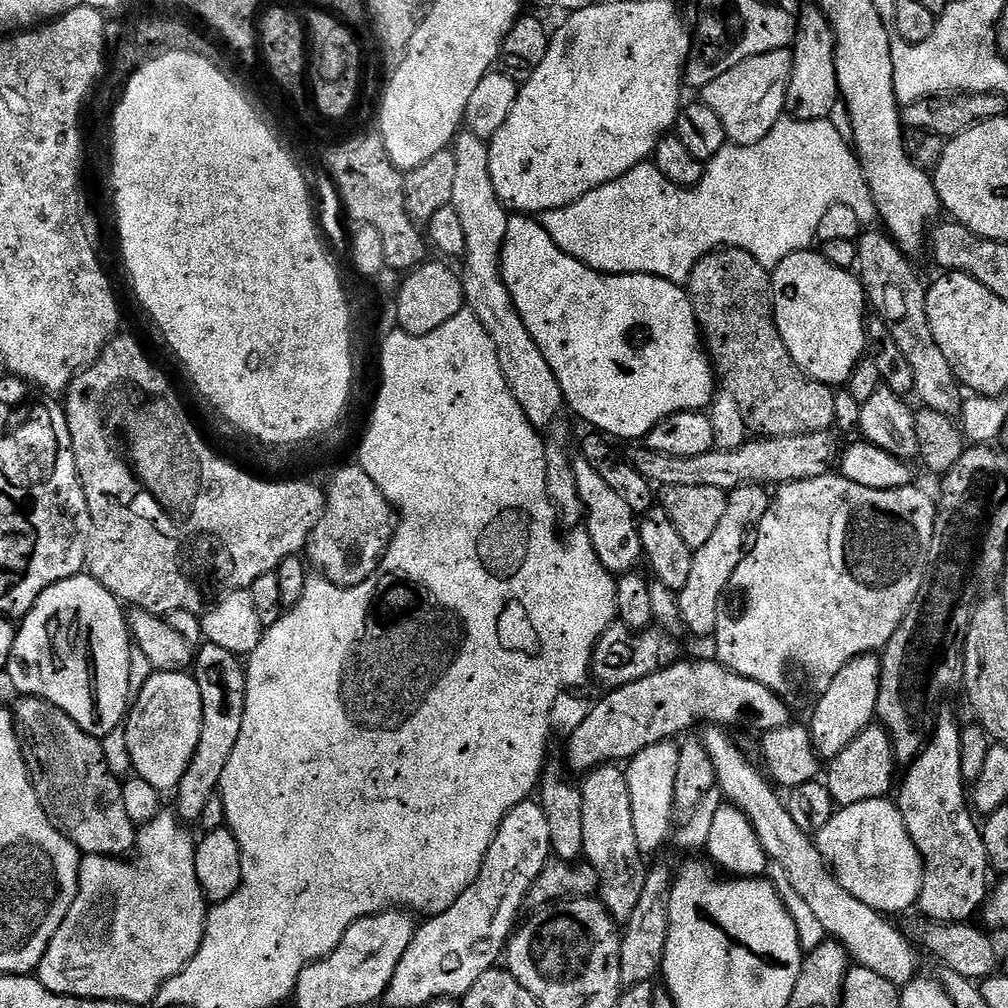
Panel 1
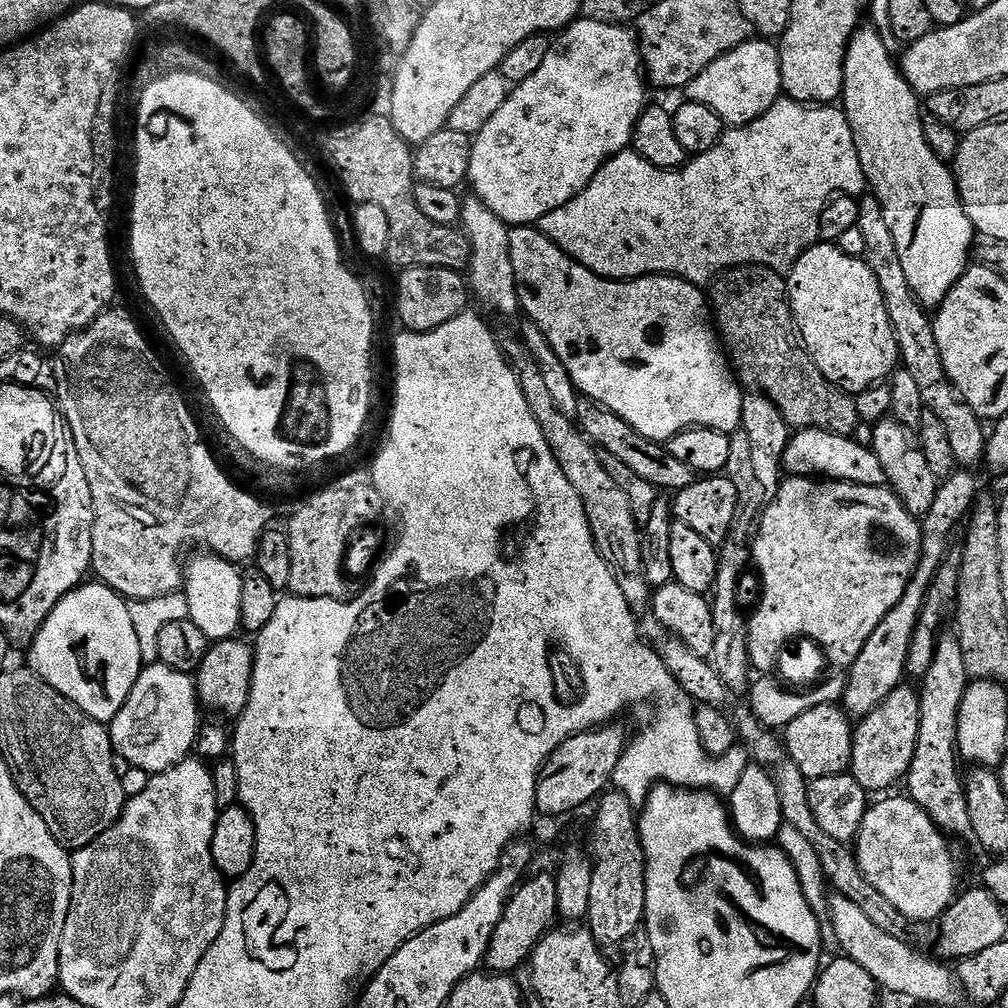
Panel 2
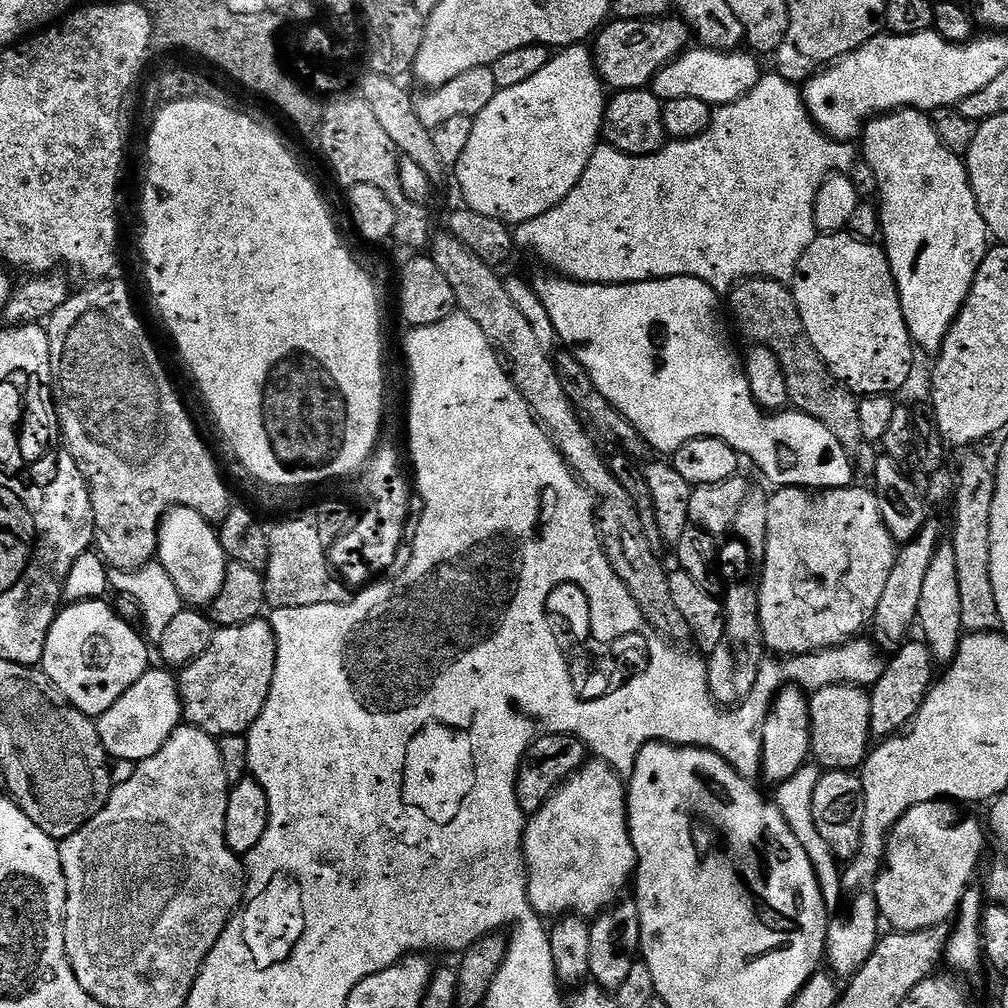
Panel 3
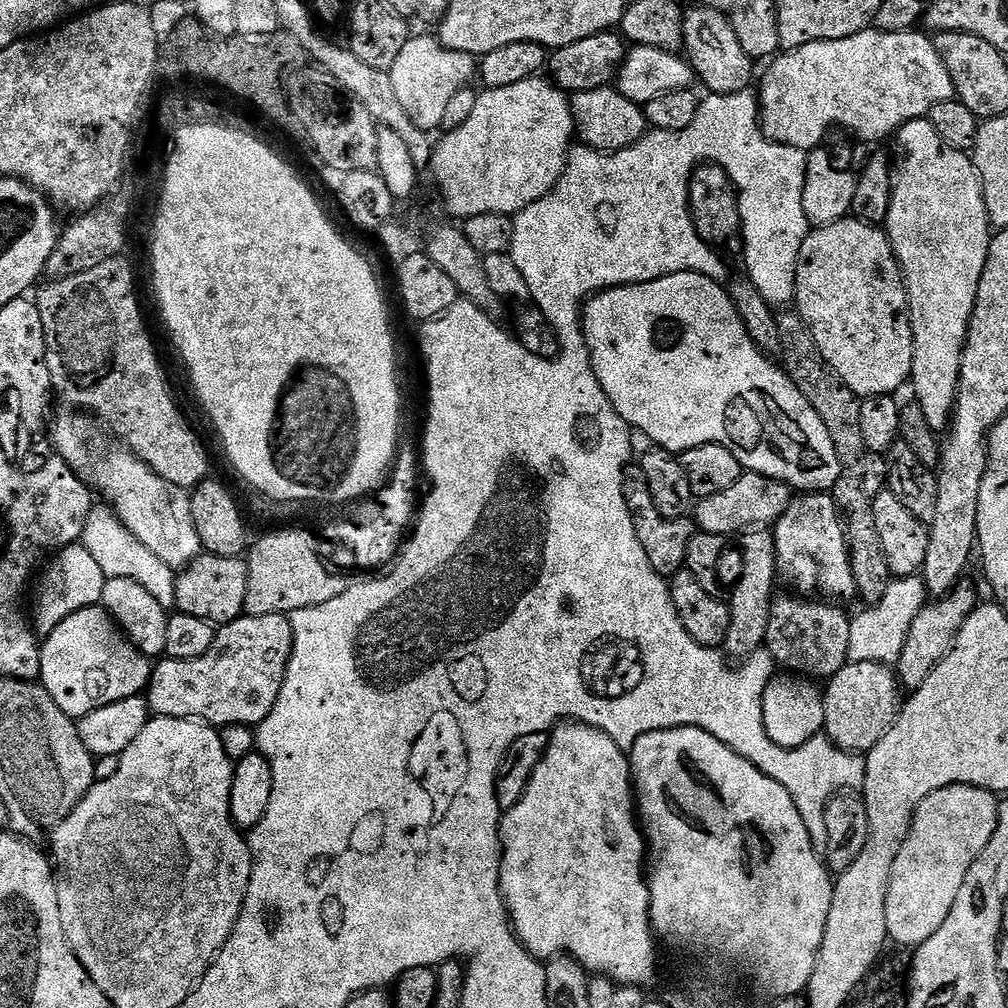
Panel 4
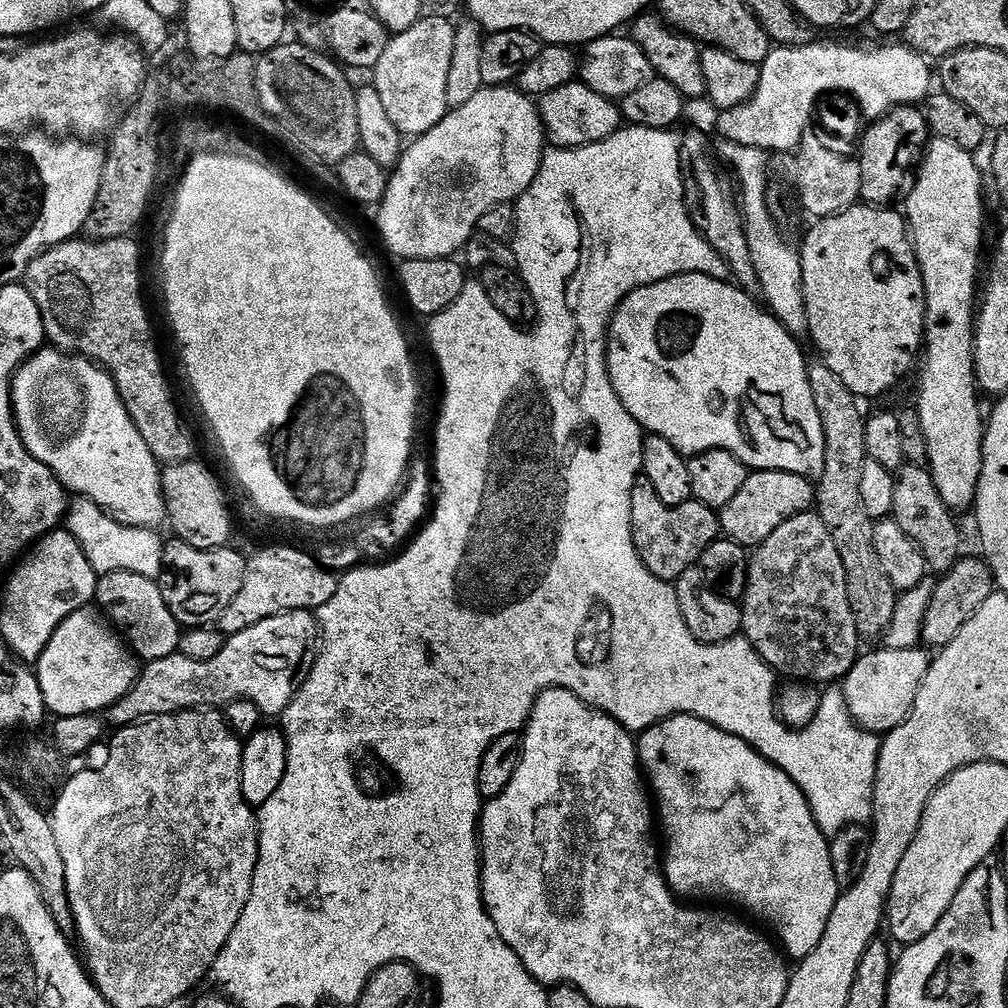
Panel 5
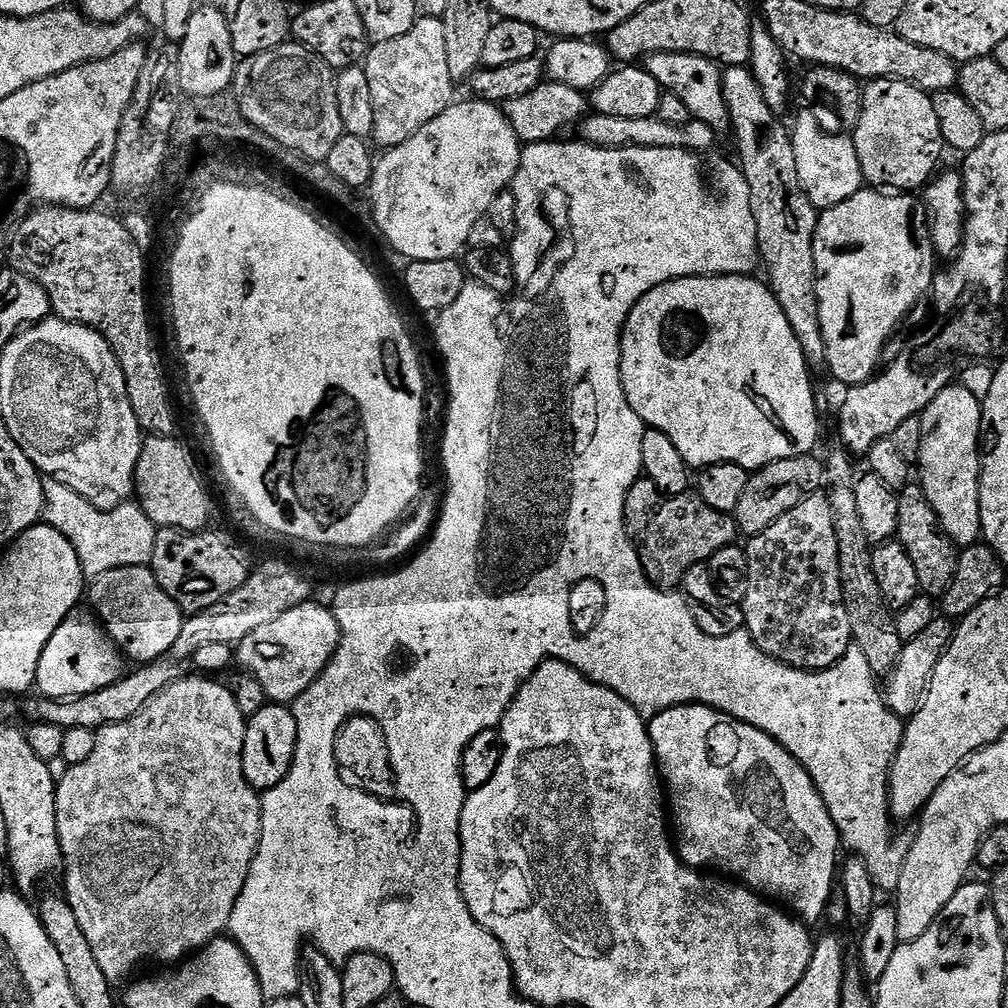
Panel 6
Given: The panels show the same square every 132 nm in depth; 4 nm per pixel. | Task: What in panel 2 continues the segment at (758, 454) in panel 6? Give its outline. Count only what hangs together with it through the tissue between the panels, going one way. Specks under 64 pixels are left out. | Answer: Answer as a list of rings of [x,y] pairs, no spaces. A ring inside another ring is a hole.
[[[536,226],[513,227],[508,237],[510,238],[510,262],[514,262],[514,278],[523,315],[533,320],[538,330],[542,330],[542,334],[546,334],[546,342],[550,342],[554,354],[562,358],[562,366],[566,366],[566,374],[570,374],[581,397],[598,402],[603,408],[609,408],[614,414],[618,414],[618,418],[630,422],[630,426],[634,426],[638,434],[657,442],[670,441],[685,428],[713,428],[729,434],[740,428],[744,401],[742,384],[722,347],[722,341],[710,311],[709,297],[705,293],[703,296],[700,293],[703,291],[697,285],[691,284],[689,280],[680,280],[677,276],[640,276],[636,280],[608,280],[604,276],[594,274],[574,258],[570,258]],[[813,428],[799,429],[789,439],[784,455],[783,471],[789,477],[807,476],[826,480],[844,480],[847,484],[881,487],[885,483],[882,462],[872,453],[871,448],[860,446],[847,436],[830,434]]]

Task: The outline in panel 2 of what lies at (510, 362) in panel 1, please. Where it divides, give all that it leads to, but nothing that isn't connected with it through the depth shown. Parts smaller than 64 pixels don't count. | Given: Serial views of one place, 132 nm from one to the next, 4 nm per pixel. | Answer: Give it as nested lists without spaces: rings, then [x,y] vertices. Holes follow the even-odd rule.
[[[469,198],[464,204],[464,209],[459,209],[458,220],[462,231],[468,236],[472,247],[472,261],[468,263],[466,280],[470,285],[470,292],[488,308],[493,308],[500,316],[512,316],[521,311],[516,279],[514,278],[514,262],[510,262],[510,231],[509,225],[494,214],[482,201]]]

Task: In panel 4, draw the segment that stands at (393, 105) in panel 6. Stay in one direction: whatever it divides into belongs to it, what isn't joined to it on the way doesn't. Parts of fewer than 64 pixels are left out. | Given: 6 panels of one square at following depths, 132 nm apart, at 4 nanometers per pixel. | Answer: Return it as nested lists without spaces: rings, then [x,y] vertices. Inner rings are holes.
[[[413,35],[402,46],[402,54],[398,54],[398,62],[390,69],[394,91],[398,102],[402,102],[406,114],[425,130],[440,128],[442,114],[446,114],[446,106],[458,90],[469,87],[478,76],[477,57],[465,52],[455,52],[445,48],[435,35],[416,36]]]

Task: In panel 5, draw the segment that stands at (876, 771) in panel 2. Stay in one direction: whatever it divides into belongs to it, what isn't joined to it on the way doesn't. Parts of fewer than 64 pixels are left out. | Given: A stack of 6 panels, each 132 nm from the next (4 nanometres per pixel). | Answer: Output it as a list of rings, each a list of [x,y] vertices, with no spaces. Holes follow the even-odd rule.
[[[979,555],[967,556],[957,560],[951,570],[935,581],[933,597],[930,598],[921,630],[921,641],[929,649],[939,650],[954,642],[958,630],[966,626],[974,610],[978,610],[978,606],[982,606],[982,602],[986,602],[986,598],[990,598],[990,594],[997,591],[996,579],[992,576],[992,567],[988,565],[988,561]]]

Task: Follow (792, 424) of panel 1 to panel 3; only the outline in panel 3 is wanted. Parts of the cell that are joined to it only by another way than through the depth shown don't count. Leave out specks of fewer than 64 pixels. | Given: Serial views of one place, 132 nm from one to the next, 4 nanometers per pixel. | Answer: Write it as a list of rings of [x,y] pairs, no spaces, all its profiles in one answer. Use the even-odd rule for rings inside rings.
[[[757,276],[755,280],[741,280],[730,293],[732,299],[732,316],[736,319],[736,324],[745,332],[746,335],[752,339],[753,345],[761,344],[766,346],[774,352],[774,358],[778,358],[778,362],[782,362],[782,374],[786,374],[786,390],[788,391],[788,398],[793,409],[810,414],[810,418],[818,418],[818,422],[822,422],[822,426],[826,426],[830,430],[830,434],[834,434],[834,438],[838,438],[838,442],[842,442],[842,446],[850,454],[856,453],[860,443],[864,442],[864,435],[862,434],[862,425],[858,423],[858,406],[860,400],[855,392],[852,392],[846,385],[844,385],[834,373],[832,373],[826,366],[826,362],[822,362],[822,358],[818,354],[818,350],[814,350],[814,346],[810,342],[810,338],[806,334],[806,326],[802,326],[802,314],[798,314],[798,306],[792,297],[792,289],[787,283],[779,280],[767,280],[765,276]]]

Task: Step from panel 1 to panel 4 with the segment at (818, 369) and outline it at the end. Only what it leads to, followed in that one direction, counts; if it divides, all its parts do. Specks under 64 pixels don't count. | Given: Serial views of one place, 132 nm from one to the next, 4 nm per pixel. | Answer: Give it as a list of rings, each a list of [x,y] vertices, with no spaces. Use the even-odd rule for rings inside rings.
[[[845,218],[834,222],[825,228],[812,228],[808,237],[802,243],[801,253],[798,254],[796,274],[795,311],[806,322],[822,358],[832,369],[832,373],[846,385],[855,396],[890,396],[899,393],[899,388],[909,383],[912,375],[912,359],[914,358],[914,338],[912,337],[912,322],[908,318],[908,290],[904,286],[904,274],[892,249],[892,243],[883,227],[867,224],[855,218]]]

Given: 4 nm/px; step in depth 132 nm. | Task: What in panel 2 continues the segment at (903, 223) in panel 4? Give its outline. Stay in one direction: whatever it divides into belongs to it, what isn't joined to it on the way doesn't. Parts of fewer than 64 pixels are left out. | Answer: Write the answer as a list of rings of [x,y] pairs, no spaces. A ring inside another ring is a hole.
[[[861,26],[852,35],[844,63],[842,107],[854,134],[854,146],[858,146],[858,162],[862,162],[867,187],[871,195],[878,198],[882,214],[886,214],[886,223],[890,225],[890,234],[894,234],[894,246],[898,246],[898,259],[902,262],[906,282],[910,282],[910,290],[914,290],[924,309],[935,310],[946,294],[954,290],[958,278],[968,271],[972,239],[977,239],[978,233],[960,201],[953,169],[940,160],[938,154],[930,150],[930,142],[926,142],[921,97],[908,85],[897,61],[896,64],[892,61],[887,43],[889,41],[875,26]]]

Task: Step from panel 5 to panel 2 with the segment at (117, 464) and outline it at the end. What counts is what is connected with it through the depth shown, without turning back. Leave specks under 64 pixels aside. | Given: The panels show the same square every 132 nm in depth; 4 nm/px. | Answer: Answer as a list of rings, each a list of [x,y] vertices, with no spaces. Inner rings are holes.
[[[200,554],[204,556],[196,556],[192,561],[187,561],[186,567],[183,569],[184,582],[182,591],[184,597],[188,599],[188,619],[192,620],[196,626],[204,634],[206,634],[210,642],[217,640],[233,639],[241,629],[242,610],[242,582],[244,577],[241,569],[233,561],[224,560],[221,556],[213,556],[211,554]]]

